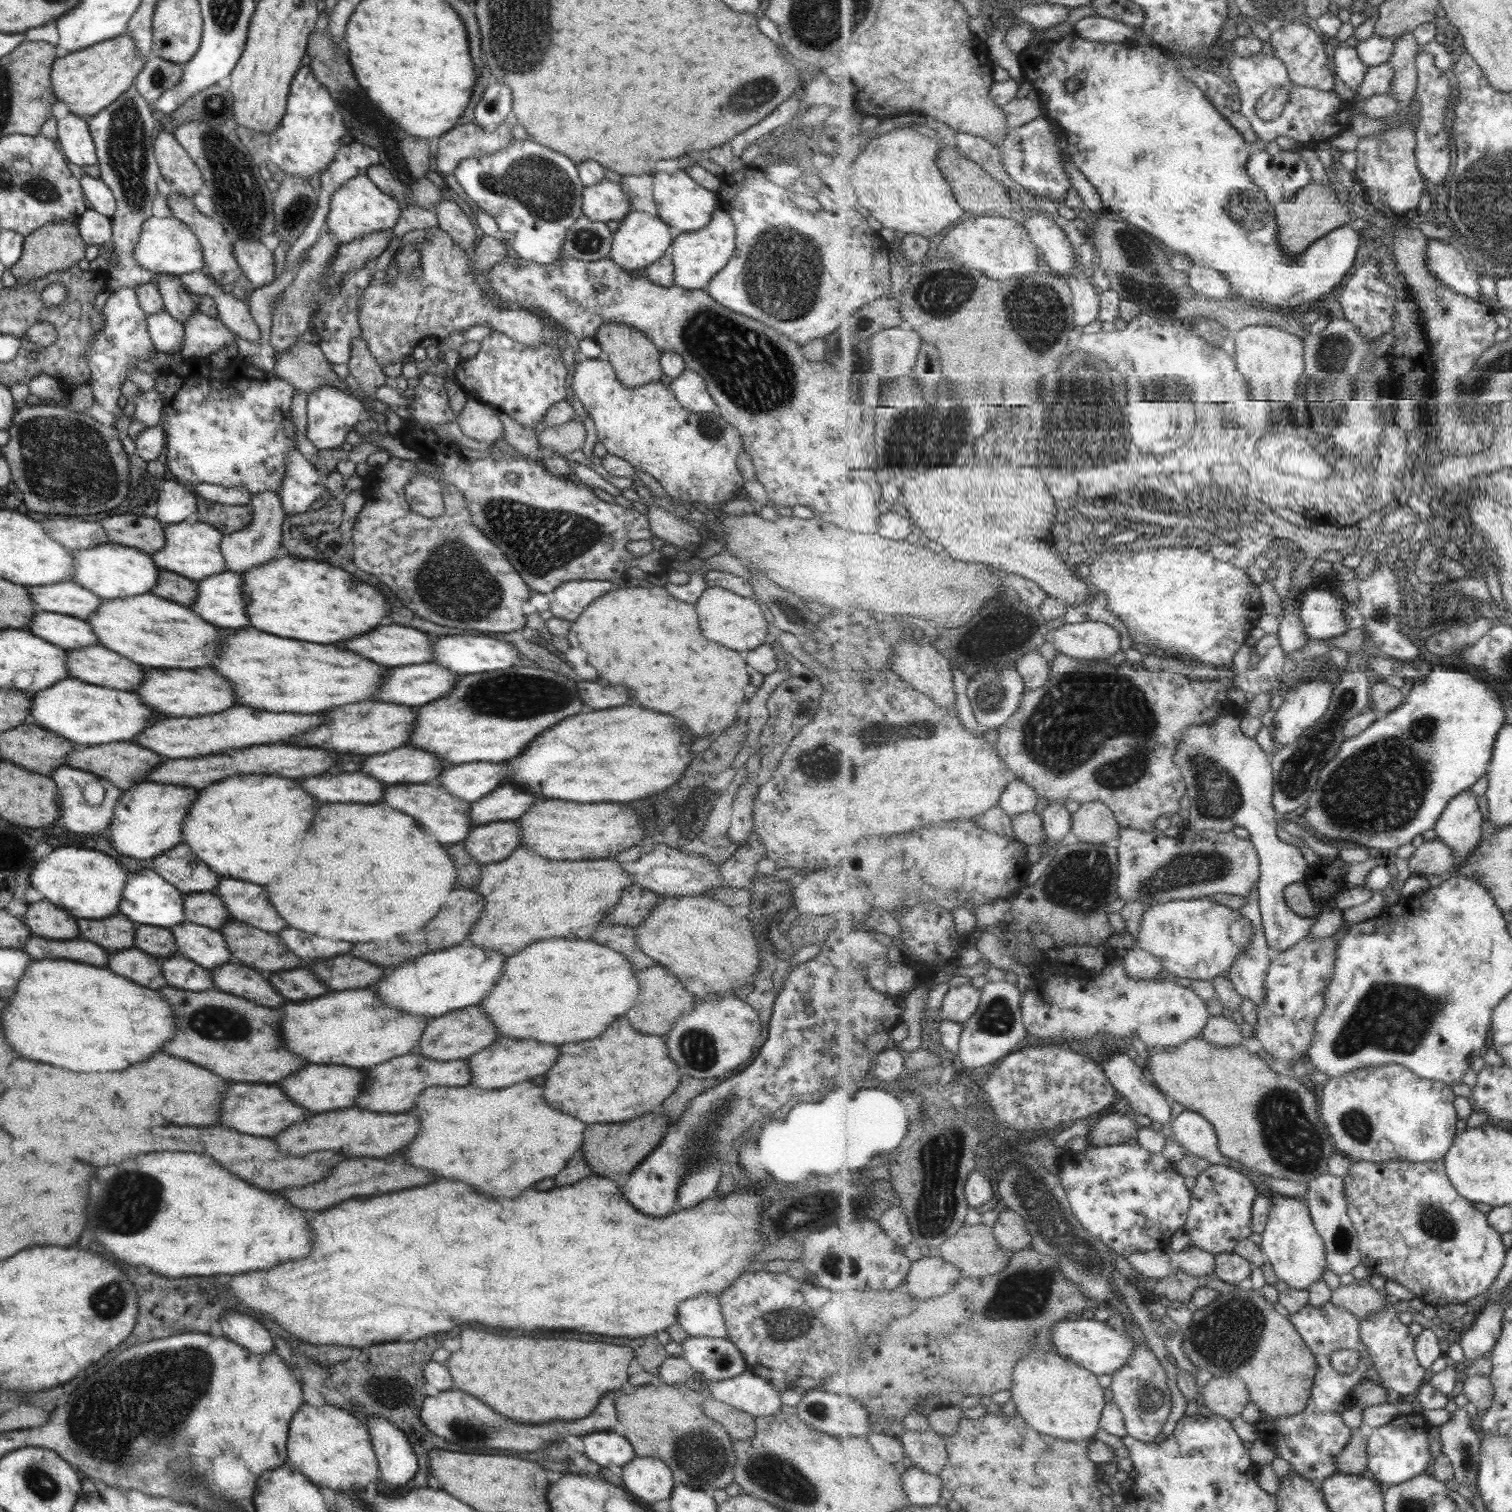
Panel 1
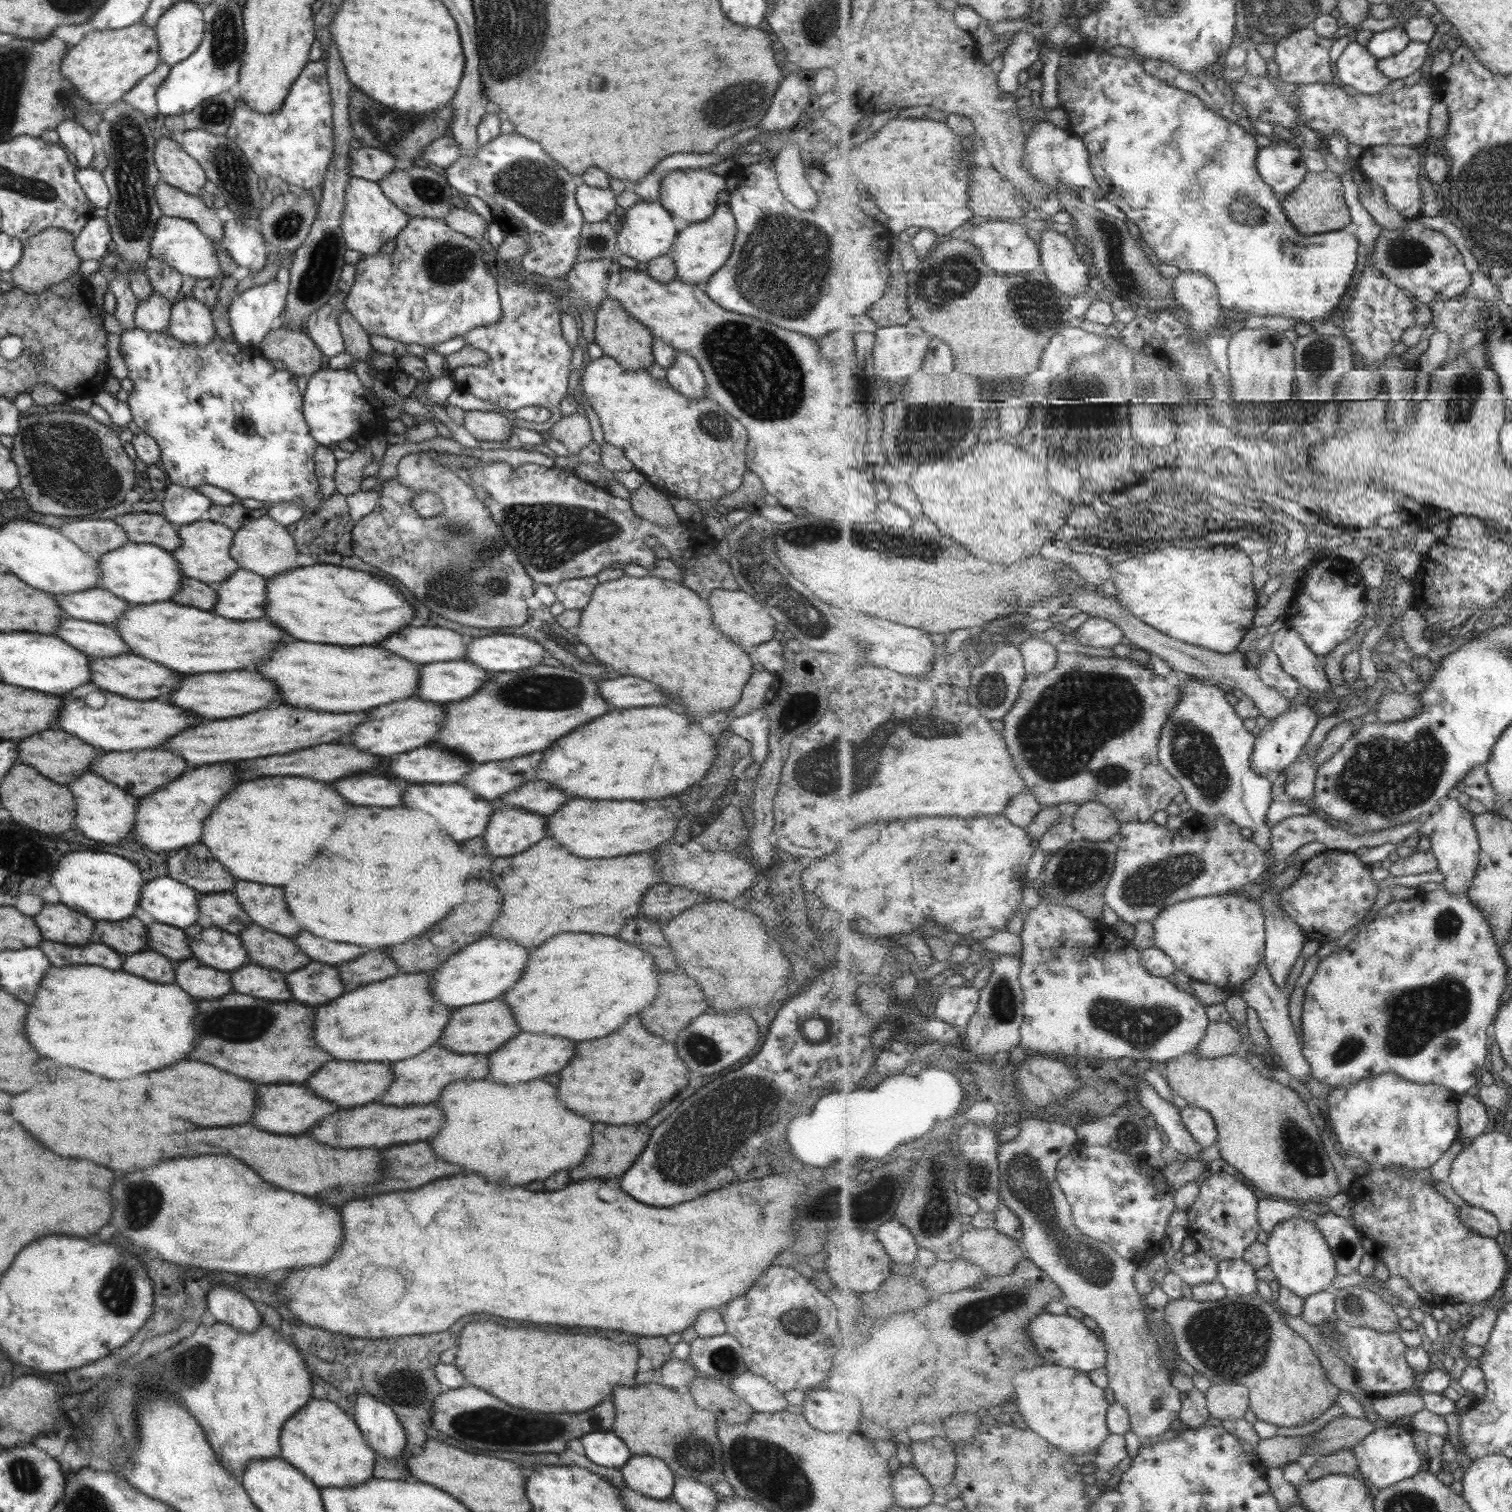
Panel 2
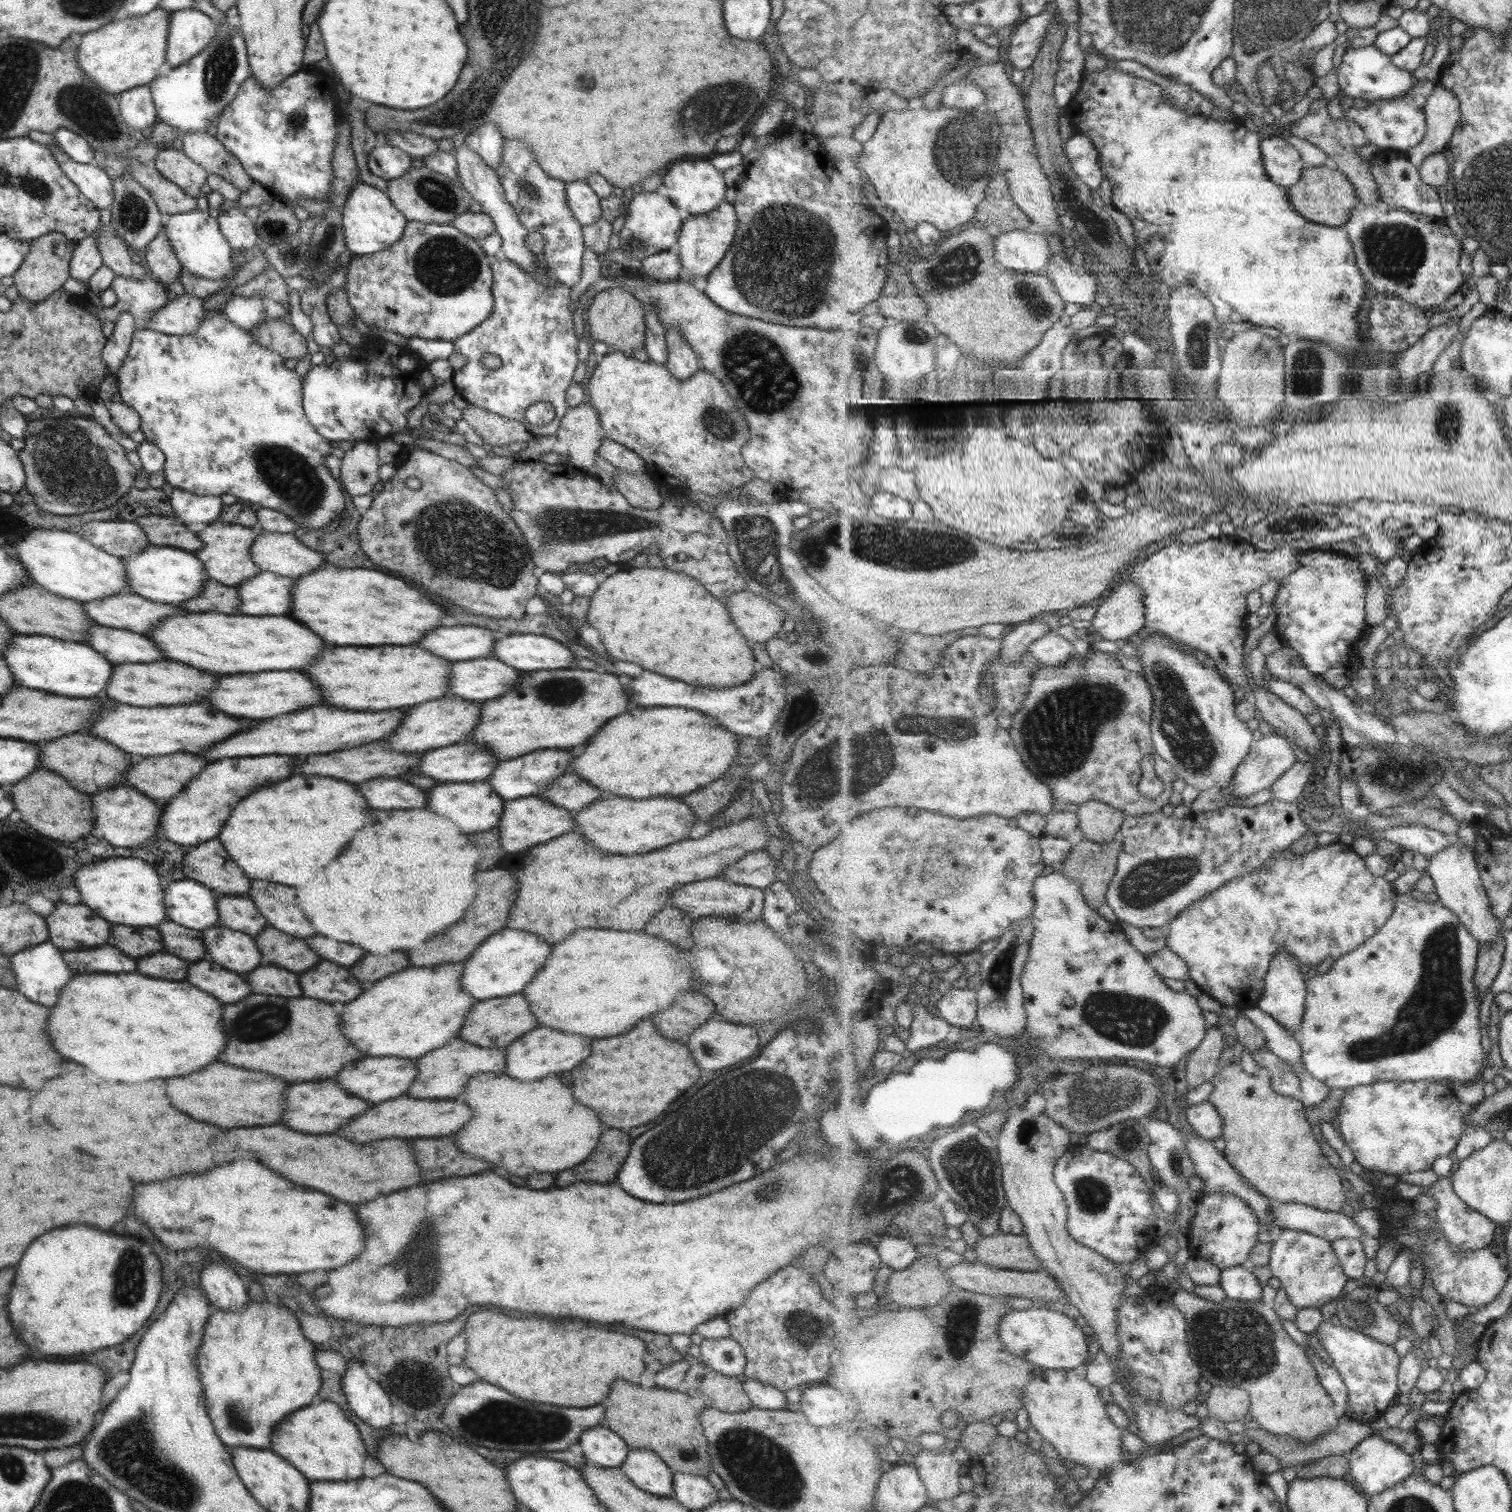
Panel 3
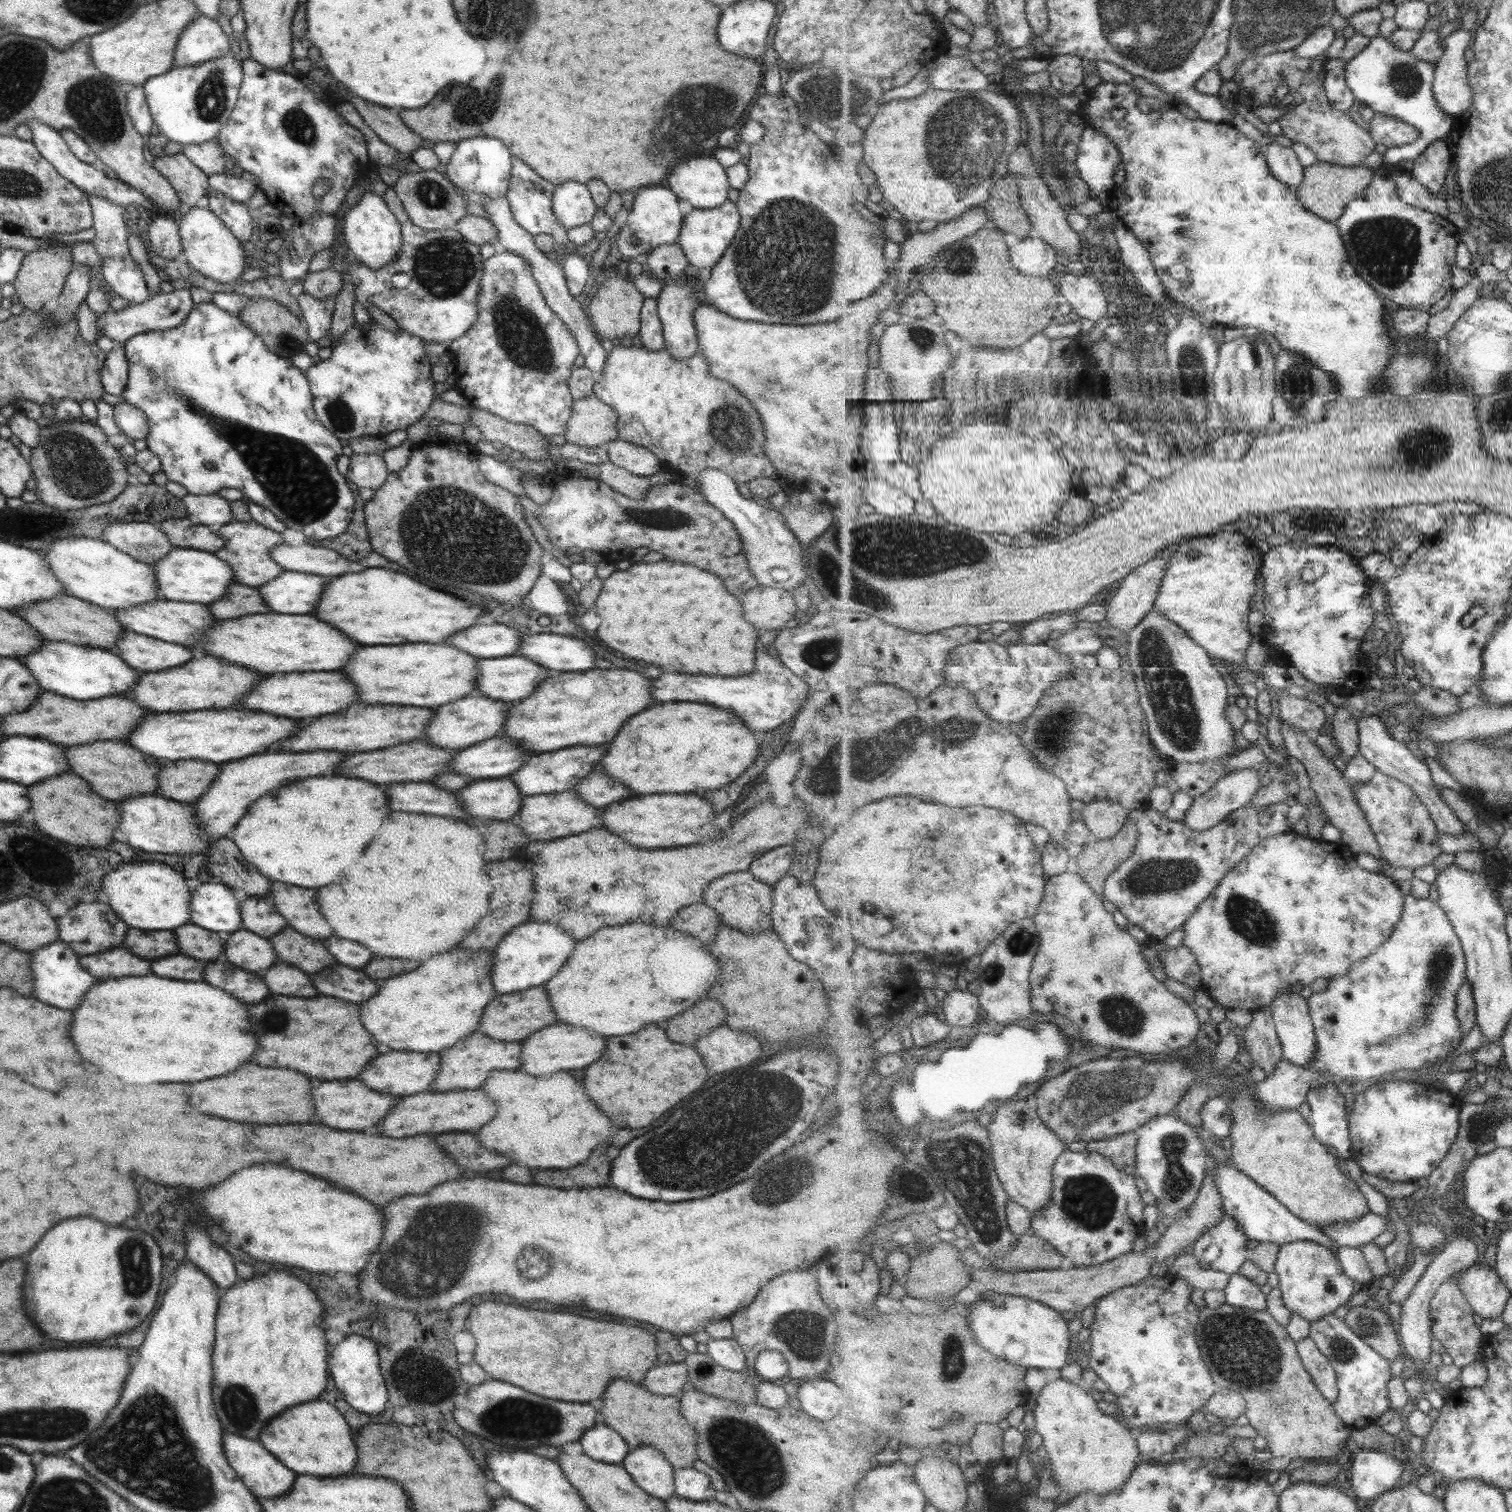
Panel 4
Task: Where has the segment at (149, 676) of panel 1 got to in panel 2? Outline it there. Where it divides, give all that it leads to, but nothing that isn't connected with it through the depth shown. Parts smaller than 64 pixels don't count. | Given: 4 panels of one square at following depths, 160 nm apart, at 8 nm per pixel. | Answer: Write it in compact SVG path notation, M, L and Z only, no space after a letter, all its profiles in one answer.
M221 672L221 674L193 674L187 676L177 684L177 690L169 696L171 704L181 710L191 710L203 718L233 718L249 714L251 710L267 708L269 704L279 704L279 694L263 676L255 672Z

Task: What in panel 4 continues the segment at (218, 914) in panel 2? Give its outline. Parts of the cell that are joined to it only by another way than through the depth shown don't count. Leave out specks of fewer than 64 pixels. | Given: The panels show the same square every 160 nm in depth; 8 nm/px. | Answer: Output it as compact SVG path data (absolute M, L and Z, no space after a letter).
M247 897L240 902L242 928L269 939L288 926L288 922L265 897Z

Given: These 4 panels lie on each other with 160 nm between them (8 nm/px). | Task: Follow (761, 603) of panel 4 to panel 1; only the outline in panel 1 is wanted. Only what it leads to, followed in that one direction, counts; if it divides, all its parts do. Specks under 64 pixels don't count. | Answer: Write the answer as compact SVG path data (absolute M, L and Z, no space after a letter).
M706 588L699 600L695 602L699 626L703 630L703 636L711 642L723 644L735 652L739 650L750 651L765 642L765 634L770 631L761 608L753 600L737 596L733 592L727 592L721 588Z

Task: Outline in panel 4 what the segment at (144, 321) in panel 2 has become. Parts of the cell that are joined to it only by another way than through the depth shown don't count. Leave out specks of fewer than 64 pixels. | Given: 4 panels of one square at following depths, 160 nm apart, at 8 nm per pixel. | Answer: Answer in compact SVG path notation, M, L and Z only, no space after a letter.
M129 253L116 257L101 257L100 276L113 292L130 304L139 304L149 298L143 274L133 263Z

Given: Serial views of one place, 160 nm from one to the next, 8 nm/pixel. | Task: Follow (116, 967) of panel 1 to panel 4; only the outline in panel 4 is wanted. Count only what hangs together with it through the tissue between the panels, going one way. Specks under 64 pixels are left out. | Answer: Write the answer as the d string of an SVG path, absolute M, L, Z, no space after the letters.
M177 954L151 960L150 971L159 978L199 982L203 978L204 961Z

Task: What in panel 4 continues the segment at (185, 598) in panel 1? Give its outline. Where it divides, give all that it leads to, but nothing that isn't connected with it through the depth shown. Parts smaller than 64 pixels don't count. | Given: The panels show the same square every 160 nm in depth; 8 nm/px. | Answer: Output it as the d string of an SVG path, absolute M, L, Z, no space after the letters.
M236 583L227 587L224 597L221 597L217 602L210 602L207 606L216 621L270 611L256 588Z

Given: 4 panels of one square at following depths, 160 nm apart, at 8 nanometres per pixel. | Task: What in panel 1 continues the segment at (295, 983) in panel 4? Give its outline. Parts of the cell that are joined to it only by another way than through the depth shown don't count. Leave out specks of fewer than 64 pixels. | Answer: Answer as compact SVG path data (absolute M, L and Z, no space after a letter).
M229 962L209 970L213 988L235 995L267 1008L281 1008L285 999L271 986L267 974L243 966L239 962Z

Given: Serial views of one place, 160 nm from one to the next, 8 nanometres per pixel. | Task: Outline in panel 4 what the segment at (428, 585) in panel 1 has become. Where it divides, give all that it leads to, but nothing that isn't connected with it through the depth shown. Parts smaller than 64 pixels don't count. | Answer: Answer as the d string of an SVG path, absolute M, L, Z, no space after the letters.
M453 443L412 448L405 466L388 472L385 482L363 505L367 538L377 554L409 570L417 582L437 586L453 582L463 590L508 607L516 607L521 602L517 600L519 594L528 594L541 574L539 559L543 550L523 520L523 510L514 494L485 480L479 472L477 458L469 458L469 452Z

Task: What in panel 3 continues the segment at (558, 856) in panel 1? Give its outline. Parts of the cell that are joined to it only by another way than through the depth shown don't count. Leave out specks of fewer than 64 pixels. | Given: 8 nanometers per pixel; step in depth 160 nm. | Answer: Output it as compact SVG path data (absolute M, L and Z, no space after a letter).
M601 794L599 800L575 814L573 824L577 828L574 826L572 830L577 830L599 850L605 850L609 854L645 854L685 840L691 830L691 810L677 800L661 796L631 800L619 798L615 794Z

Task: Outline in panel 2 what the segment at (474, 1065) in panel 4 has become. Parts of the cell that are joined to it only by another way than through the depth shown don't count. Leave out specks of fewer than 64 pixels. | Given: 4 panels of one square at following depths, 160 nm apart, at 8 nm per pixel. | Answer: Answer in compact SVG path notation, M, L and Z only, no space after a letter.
M435 1044L407 1058L390 1064L395 1076L395 1082L389 1086L389 1092L385 1092L379 1102L391 1104L391 1106L409 1106L409 1104L429 1104L435 1102L450 1082L458 1080L487 1079L489 1074L487 1055L484 1054L455 1054L439 1044Z

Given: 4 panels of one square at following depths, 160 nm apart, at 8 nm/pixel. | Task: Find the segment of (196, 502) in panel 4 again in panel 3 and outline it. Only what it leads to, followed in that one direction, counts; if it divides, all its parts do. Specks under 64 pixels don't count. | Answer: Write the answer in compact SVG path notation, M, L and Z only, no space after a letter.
M177 488L167 490L167 495L174 517L183 526L209 525L219 520L223 505L219 497L191 494Z

